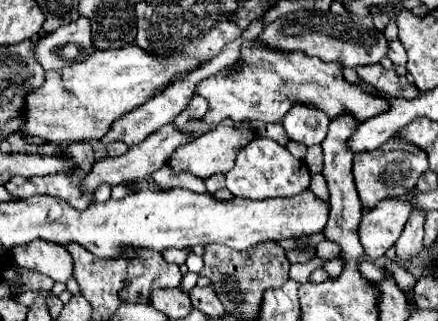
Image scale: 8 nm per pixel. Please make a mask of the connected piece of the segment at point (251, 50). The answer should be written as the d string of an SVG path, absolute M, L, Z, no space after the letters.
M250 41L242 45L242 57L234 67L220 71L214 77L204 79L196 93L206 97L210 103L210 111L204 119L192 121L188 129L192 133L206 133L208 129L220 125L224 119L232 119L234 123L246 121L268 121L282 123L284 115L294 107L294 103L304 103L308 107L316 107L328 115L328 119L336 119L342 113L354 115L358 123L388 111L388 99L380 95L366 93L358 83L348 83L342 75L340 63L324 63L316 57L308 57L300 51L284 53L266 47L252 47Z

